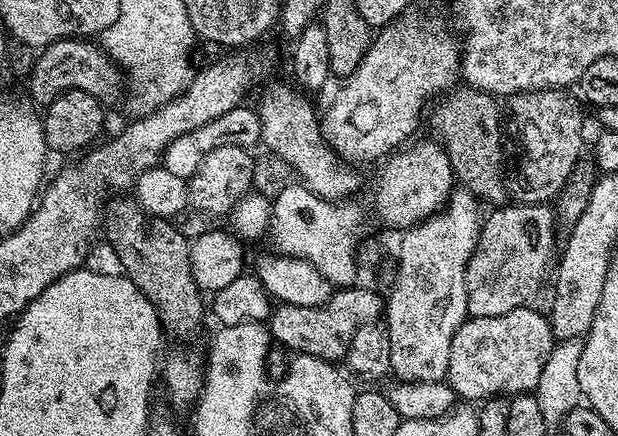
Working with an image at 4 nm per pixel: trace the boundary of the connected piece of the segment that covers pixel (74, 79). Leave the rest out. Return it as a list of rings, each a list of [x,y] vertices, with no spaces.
[[[66,39],[51,43],[36,54],[29,69],[29,97],[38,107],[53,102],[67,91],[87,91],[102,103],[110,103],[123,93],[123,73],[105,54],[100,44],[89,39]]]

